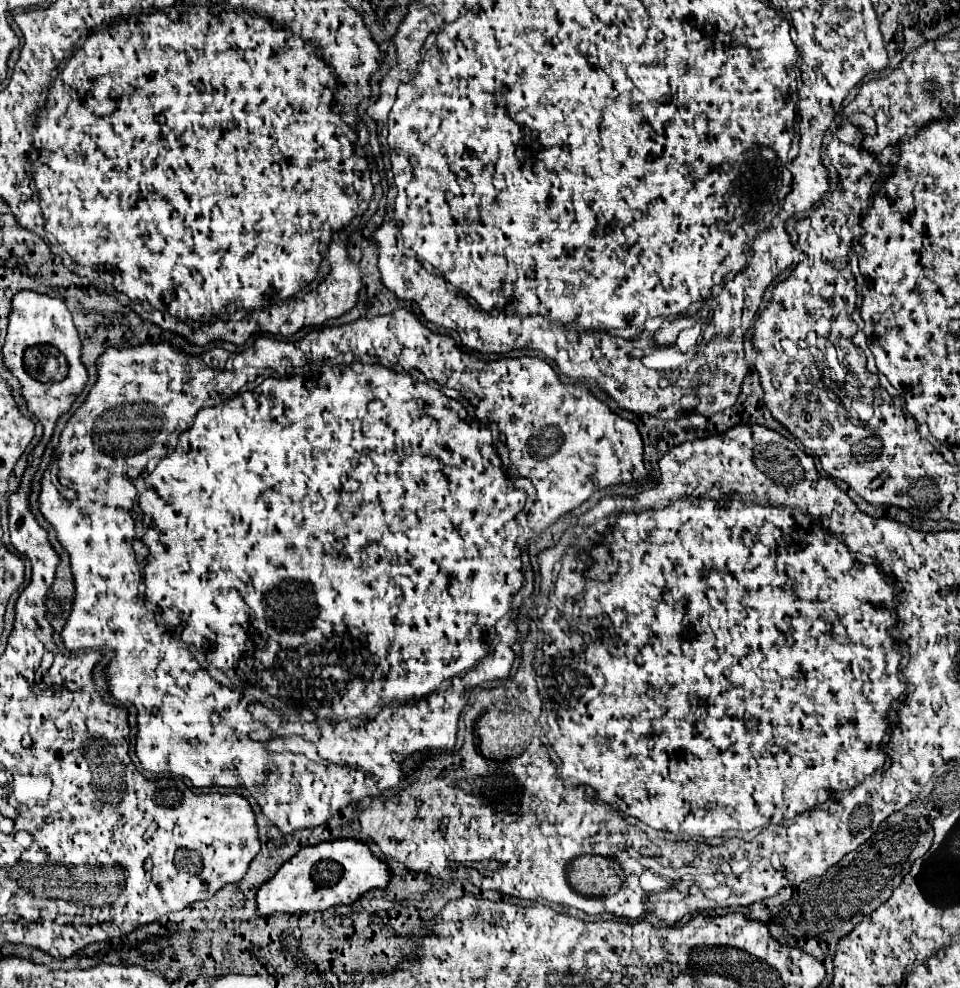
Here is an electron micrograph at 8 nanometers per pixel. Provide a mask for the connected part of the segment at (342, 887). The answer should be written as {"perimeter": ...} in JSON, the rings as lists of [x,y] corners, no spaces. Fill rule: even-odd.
{"perimeter":[[[334,839],[302,847],[278,873],[262,883],[256,893],[256,907],[262,917],[272,913],[324,911],[334,905],[350,905],[370,889],[386,887],[390,869],[372,857],[370,849],[356,839]]]}

